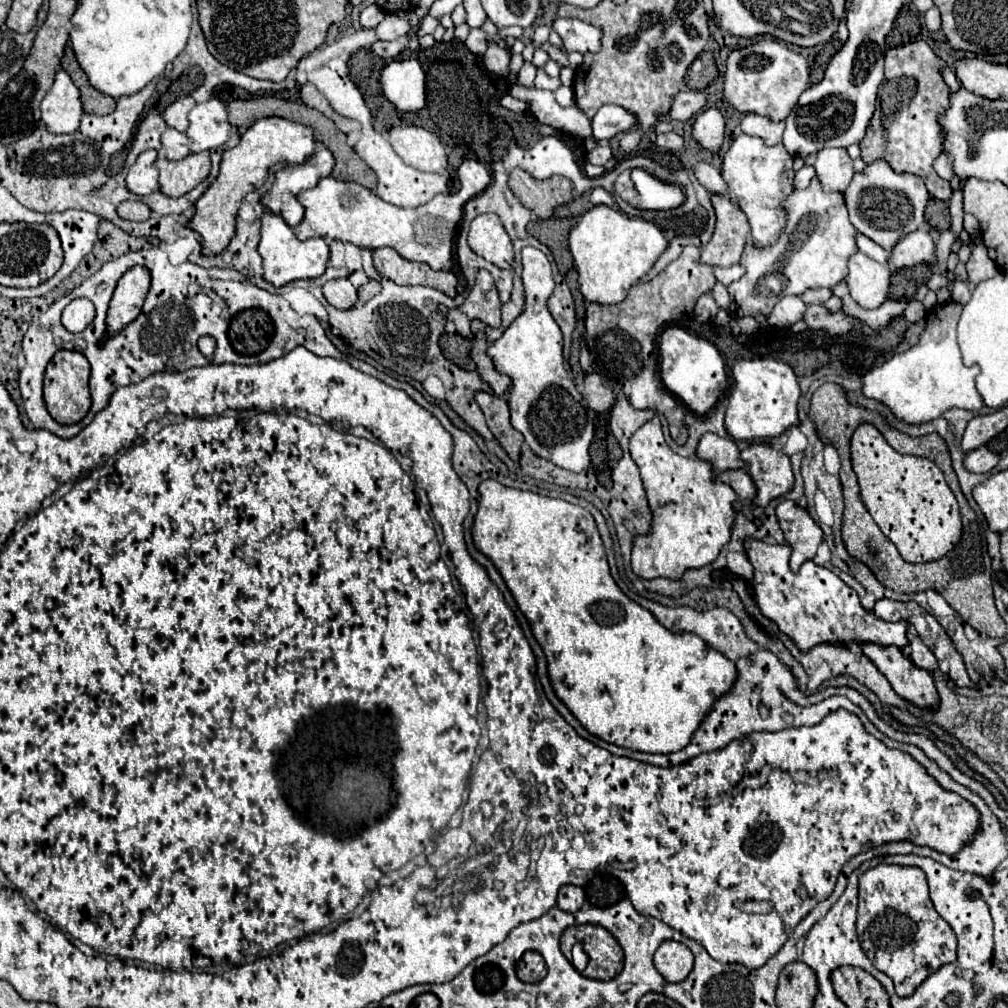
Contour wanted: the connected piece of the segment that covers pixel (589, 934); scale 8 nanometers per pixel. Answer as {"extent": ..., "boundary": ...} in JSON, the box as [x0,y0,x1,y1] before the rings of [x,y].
{"extent":[561,924,623,980],"boundary":[[[593,924],[569,926],[561,936],[561,952],[567,960],[571,960],[571,948],[577,942],[583,942],[589,954],[589,964],[583,970],[583,976],[611,980],[623,970],[623,950],[605,928]]]}

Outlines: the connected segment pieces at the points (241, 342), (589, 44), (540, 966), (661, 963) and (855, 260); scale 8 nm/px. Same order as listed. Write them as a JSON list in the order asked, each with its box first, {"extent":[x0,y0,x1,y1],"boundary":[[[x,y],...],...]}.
[{"extent":[225,308,273,356],"boundary":[[[261,308],[237,312],[237,316],[229,320],[225,340],[229,340],[229,348],[233,348],[237,356],[257,356],[257,352],[265,352],[269,340],[273,340],[273,320],[269,320],[269,312],[261,312]]]},{"extent":[553,18,601,52],"boundary":[[[557,18],[553,24],[555,32],[563,38],[567,52],[599,52],[601,50],[601,30],[579,18]]]},{"extent":[517,952,547,982],"boundary":[[[525,952],[523,958],[517,962],[517,976],[523,982],[541,982],[547,974],[545,960],[539,952]]]},{"extent":[655,940,693,982],"boundary":[[[665,940],[655,952],[655,968],[667,982],[681,982],[693,970],[693,954],[685,944]]]},{"extent":[845,256,889,308],"boundary":[[[851,256],[845,282],[861,308],[879,308],[887,300],[889,276],[889,268],[877,264],[869,256]]]}]

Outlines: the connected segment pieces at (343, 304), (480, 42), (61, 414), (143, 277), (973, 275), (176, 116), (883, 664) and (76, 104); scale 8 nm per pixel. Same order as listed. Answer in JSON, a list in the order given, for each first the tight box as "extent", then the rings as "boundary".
[{"extent":[323,278,357,310],"boundary":[[[347,278],[329,280],[323,286],[323,294],[327,302],[339,310],[349,310],[357,304],[357,288]]]},{"extent":[465,28,487,54],"boundary":[[[473,28],[465,40],[465,46],[473,52],[473,54],[483,54],[487,50],[487,40],[481,28]]]},{"extent":[43,350,91,424],"boundary":[[[59,350],[53,360],[47,366],[45,372],[45,386],[43,386],[43,396],[49,414],[59,422],[59,424],[75,424],[79,422],[89,406],[91,406],[91,394],[89,394],[89,360],[77,352],[77,350]]]},{"extent":[107,266,151,334],"boundary":[[[133,266],[121,276],[107,312],[107,324],[111,334],[123,330],[139,316],[145,296],[149,292],[149,284],[151,276],[145,266]]]},{"extent":[967,238,999,284],"boundary":[[[977,238],[977,244],[975,244],[975,248],[973,248],[973,254],[971,254],[969,262],[967,262],[969,282],[979,284],[979,282],[983,282],[983,280],[987,280],[987,278],[993,278],[997,272],[999,272],[999,270],[997,270],[997,266],[995,266],[995,262],[991,262],[989,256],[987,256],[985,244],[981,242],[981,238]]]},{"extent":[163,96,195,132],"boundary":[[[183,96],[183,98],[175,100],[171,106],[167,106],[167,110],[163,112],[163,118],[171,128],[185,132],[189,126],[187,114],[191,112],[193,106],[195,106],[195,100],[191,96]]]},{"extent":[861,642,939,708],"boundary":[[[861,642],[863,654],[881,670],[881,674],[891,682],[893,690],[921,706],[935,708],[939,702],[931,672],[917,668],[911,658],[907,658],[897,646],[877,646],[871,642]]]},{"extent":[41,70,83,134],"boundary":[[[65,70],[57,72],[53,88],[41,102],[41,112],[51,134],[73,134],[79,128],[83,116],[79,88]]]}]

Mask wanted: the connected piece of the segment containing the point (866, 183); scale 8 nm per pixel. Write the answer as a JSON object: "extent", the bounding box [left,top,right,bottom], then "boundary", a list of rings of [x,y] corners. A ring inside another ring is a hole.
{"extent":[843,160,931,252],"boundary":[[[877,160],[865,166],[863,172],[857,172],[843,196],[851,214],[851,224],[887,252],[893,250],[893,244],[897,244],[901,236],[923,224],[923,210],[931,198],[919,176],[897,174],[885,160]]]}

